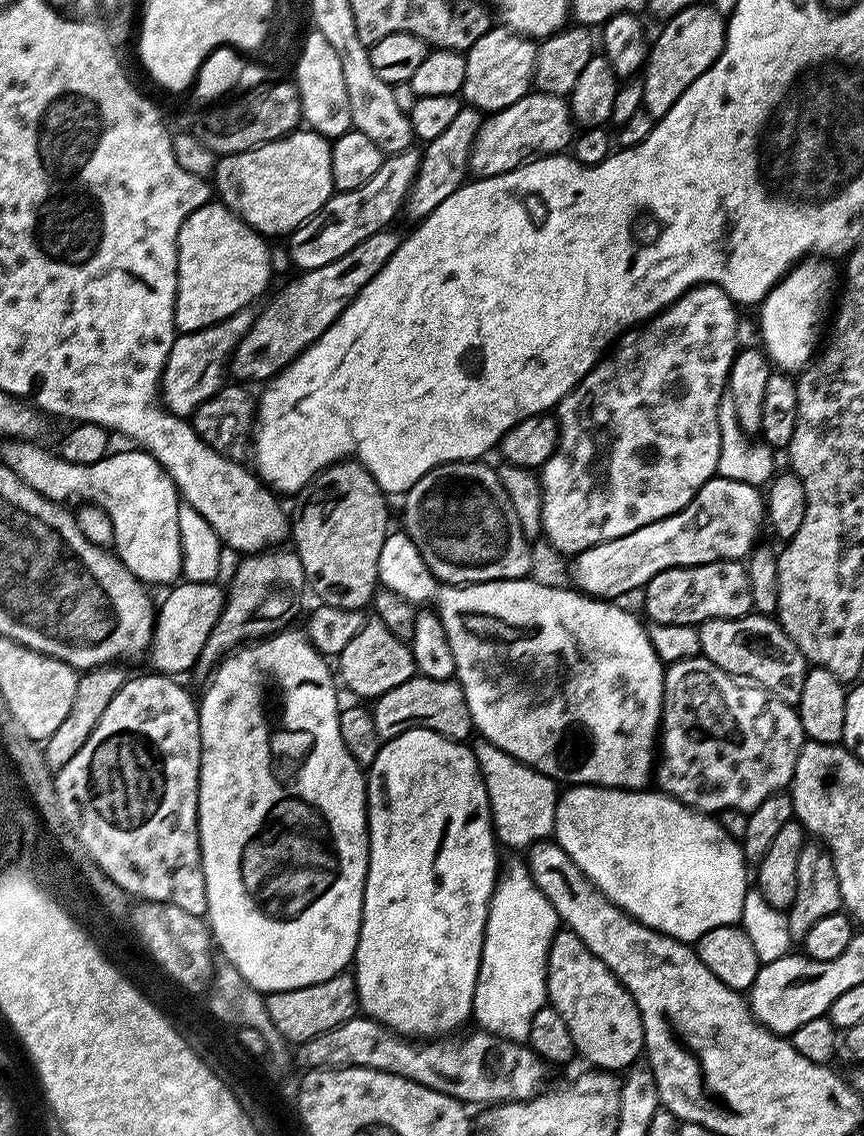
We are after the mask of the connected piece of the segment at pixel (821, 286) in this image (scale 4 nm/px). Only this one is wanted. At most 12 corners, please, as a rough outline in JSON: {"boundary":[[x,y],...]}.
{"boundary":[[801,260],[758,305],[758,336],[777,369],[817,355],[838,272]]}

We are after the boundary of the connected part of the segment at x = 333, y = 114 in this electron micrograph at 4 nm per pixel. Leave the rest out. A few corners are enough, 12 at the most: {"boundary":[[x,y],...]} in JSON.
{"boundary":[[305,35],[294,83],[319,136],[353,131],[338,50]]}

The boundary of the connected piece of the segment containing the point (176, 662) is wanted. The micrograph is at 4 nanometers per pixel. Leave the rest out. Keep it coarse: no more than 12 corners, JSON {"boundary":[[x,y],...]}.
{"boundary":[[180,582],[158,604],[146,660],[176,678],[197,667],[226,592]]}

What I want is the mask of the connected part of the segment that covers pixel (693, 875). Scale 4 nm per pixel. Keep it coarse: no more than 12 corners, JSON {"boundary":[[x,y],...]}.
{"boundary":[[565,787],[554,839],[670,938],[739,925],[750,872],[666,792]]}

